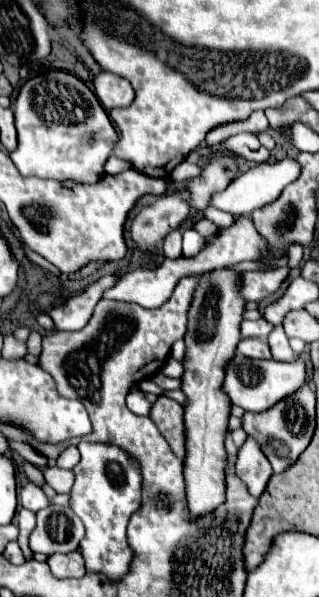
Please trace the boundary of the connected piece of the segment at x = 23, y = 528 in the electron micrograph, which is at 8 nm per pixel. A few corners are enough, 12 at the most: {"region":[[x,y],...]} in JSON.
{"region":[[22,508],[18,512],[18,543],[27,559],[33,559],[29,535],[36,515]]}

